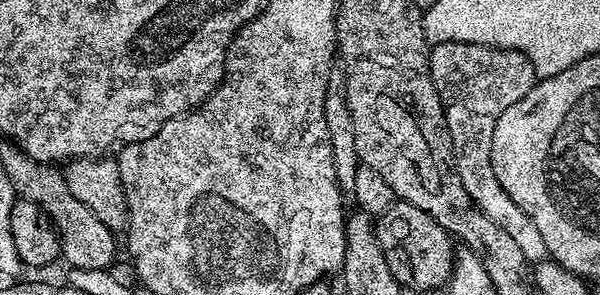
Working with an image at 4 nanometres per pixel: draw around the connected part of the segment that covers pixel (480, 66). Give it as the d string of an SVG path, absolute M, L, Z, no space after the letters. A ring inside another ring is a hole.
M448 41L431 46L430 76L444 109L450 143L454 147L454 165L468 197L520 245L520 253L524 253L527 261L534 265L543 262L547 253L540 229L536 229L532 217L504 193L492 169L492 133L496 121L500 121L500 113L504 113L508 105L516 105L520 97L533 89L536 76L532 61L528 61L524 53L512 49Z

